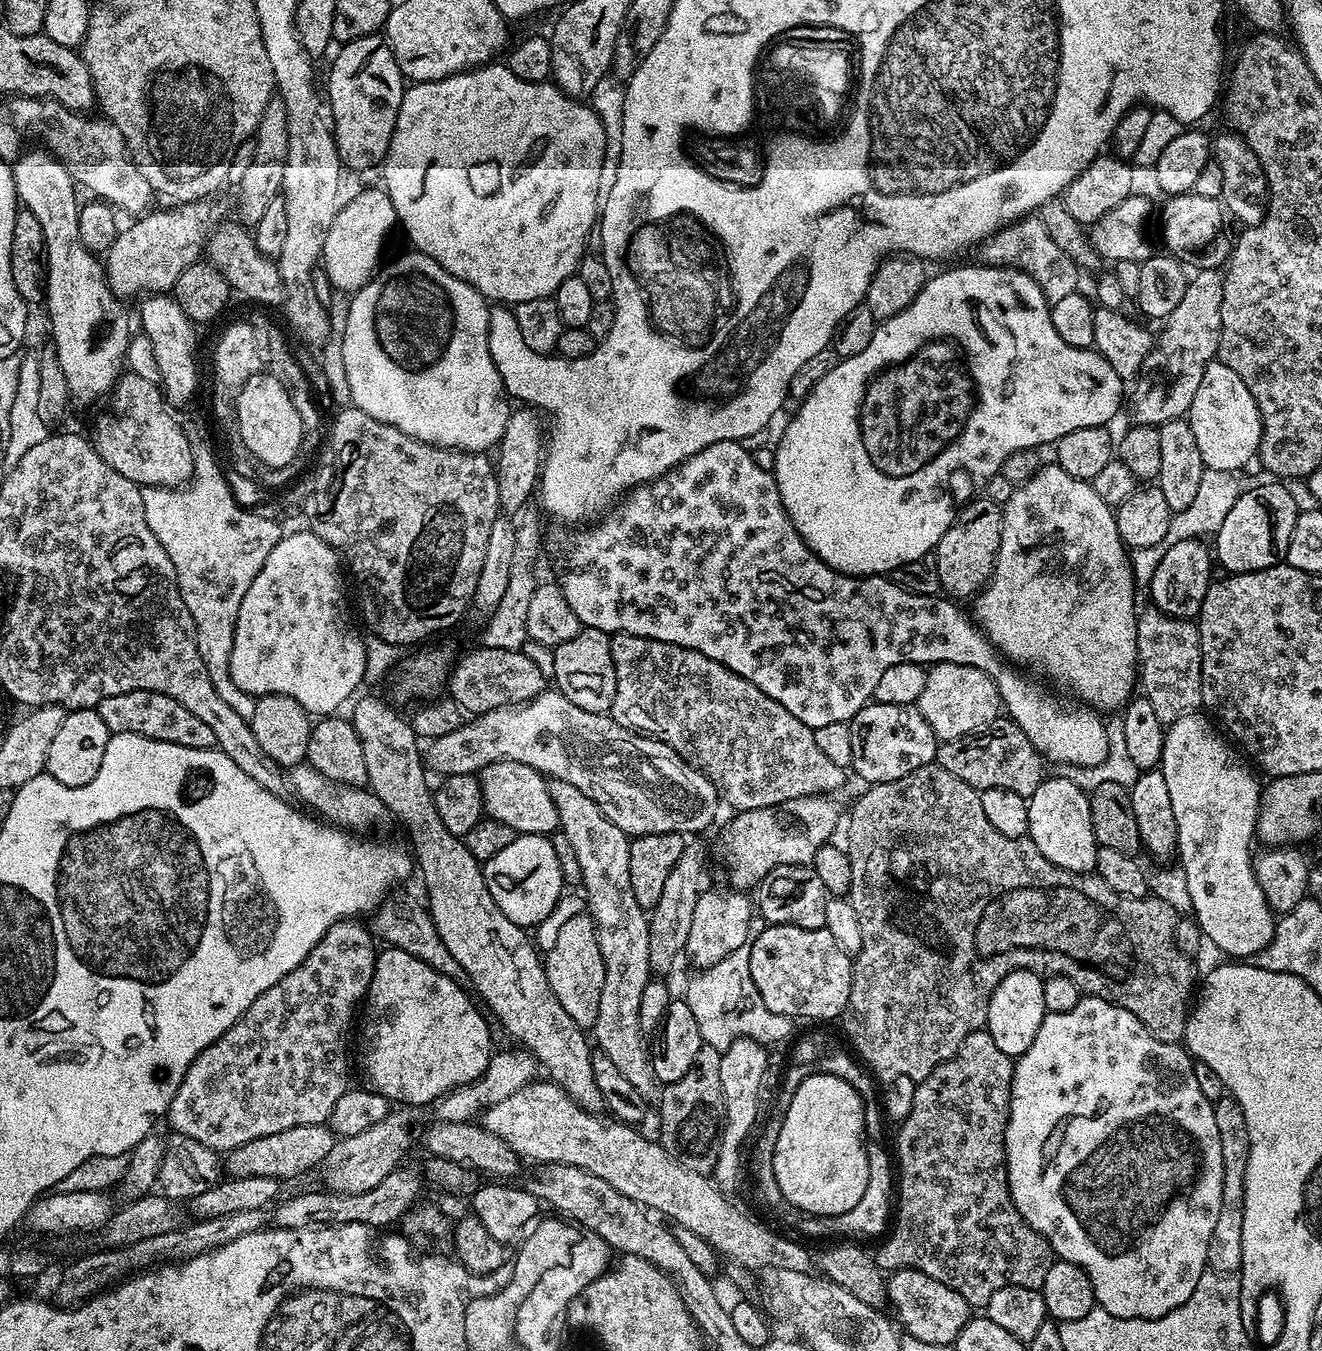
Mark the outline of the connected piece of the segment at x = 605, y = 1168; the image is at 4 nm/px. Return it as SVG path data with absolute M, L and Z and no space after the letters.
M537 1078L522 1086L522 1090L514 1090L510 1098L502 1098L502 1102L494 1102L494 1106L484 1109L482 1127L502 1138L525 1161L537 1160L540 1166L576 1166L602 1178L602 1182L610 1182L618 1194L653 1213L669 1216L673 1225L694 1230L721 1257L729 1256L729 1261L743 1268L809 1271L808 1252L802 1245L771 1232L764 1224L755 1224L724 1197L727 1195L715 1180L700 1173L703 1171L673 1156L655 1139L647 1140L633 1125L615 1118L600 1119L604 1118L578 1106L551 1080Z

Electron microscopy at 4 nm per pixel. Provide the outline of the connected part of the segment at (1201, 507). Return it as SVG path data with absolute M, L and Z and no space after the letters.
M1205 468L1202 474L1202 483L1198 486L1198 495L1190 501L1190 506L1186 506L1186 510L1173 515L1166 538L1162 538L1162 542L1158 542L1158 546L1137 548L1131 553L1132 574L1137 581L1152 581L1154 570L1158 570L1158 562L1162 562L1162 558L1166 554L1166 550L1170 550L1170 546L1187 540L1215 537L1217 530L1222 526L1222 518L1226 518L1226 514L1230 514L1234 502L1238 502L1240 497L1242 485L1236 479L1237 477L1233 473L1226 470Z

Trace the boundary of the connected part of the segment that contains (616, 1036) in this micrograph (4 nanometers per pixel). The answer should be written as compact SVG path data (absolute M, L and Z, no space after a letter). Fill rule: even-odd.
M549 779L548 789L558 810L559 831L570 838L578 866L582 866L580 884L586 897L587 911L596 923L598 950L602 950L602 962L606 970L606 978L602 982L602 998L598 1002L598 1018L594 1025L595 1047L604 1052L606 1058L614 1062L614 1066L618 1066L622 1078L626 1078L626 1082L630 1082L638 1094L646 1098L655 1097L658 1081L650 1063L646 1037L640 1031L638 1022L642 990L646 990L653 975L648 916L646 909L638 906L638 898L634 898L634 886L630 886L630 838L618 830L618 826L606 818L603 810L589 796L582 794L582 790L578 790L578 786Z

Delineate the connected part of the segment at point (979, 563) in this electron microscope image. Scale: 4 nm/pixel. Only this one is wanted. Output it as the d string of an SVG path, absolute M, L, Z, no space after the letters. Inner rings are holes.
M973 498L957 511L956 520L950 526L950 530L942 534L934 549L940 586L949 597L972 598L984 591L996 565L1003 521L1001 505L990 502L987 498Z

